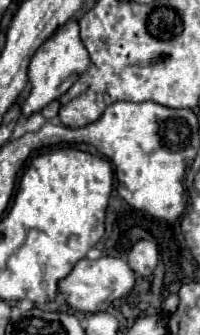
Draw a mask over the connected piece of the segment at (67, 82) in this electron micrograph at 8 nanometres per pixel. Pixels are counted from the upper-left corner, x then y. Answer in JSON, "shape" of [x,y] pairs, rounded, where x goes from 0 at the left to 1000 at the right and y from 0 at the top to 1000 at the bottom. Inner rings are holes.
{"shape":[[[345,57],[325,75],[305,75],[165,164],[155,194],[145,194],[145,242],[155,266],[145,284],[125,290],[115,313],[115,343],[155,343],[205,331],[225,313],[255,301],[295,296],[385,236],[395,224],[445,200],[445,164],[435,146],[405,128],[395,110],[395,69],[375,57]]]}

